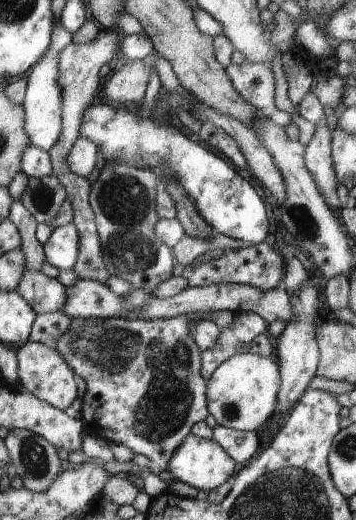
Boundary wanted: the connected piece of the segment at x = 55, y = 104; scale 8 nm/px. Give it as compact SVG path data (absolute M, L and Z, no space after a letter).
M56 22L52 34L52 46L27 75L27 86L21 102L24 108L24 129L29 136L30 144L47 152L56 145L62 135L62 92L58 85L58 56L71 42L72 32L60 22Z

